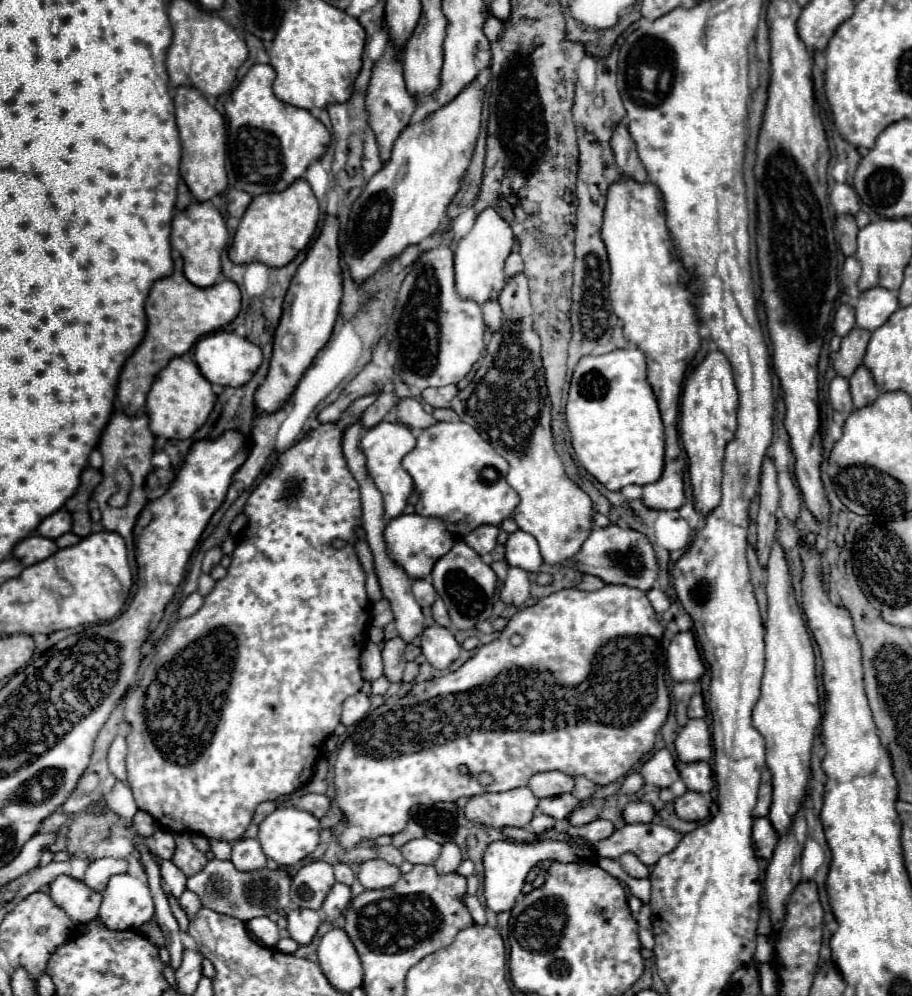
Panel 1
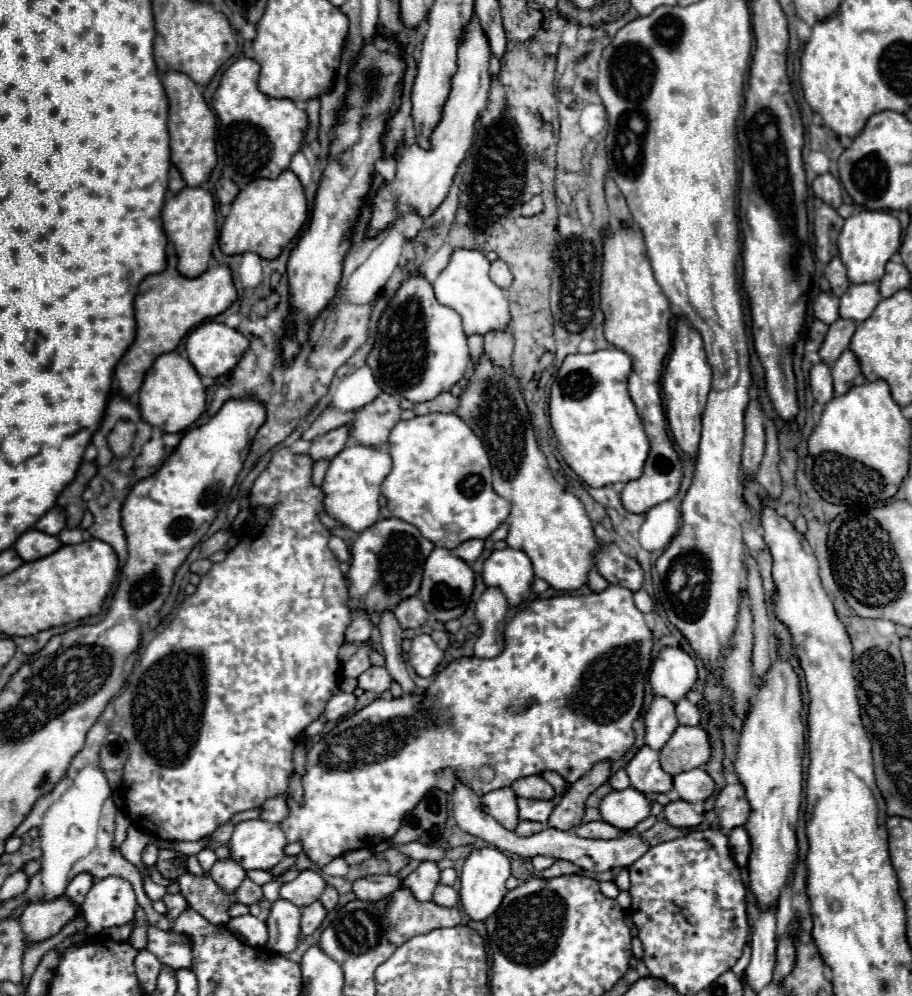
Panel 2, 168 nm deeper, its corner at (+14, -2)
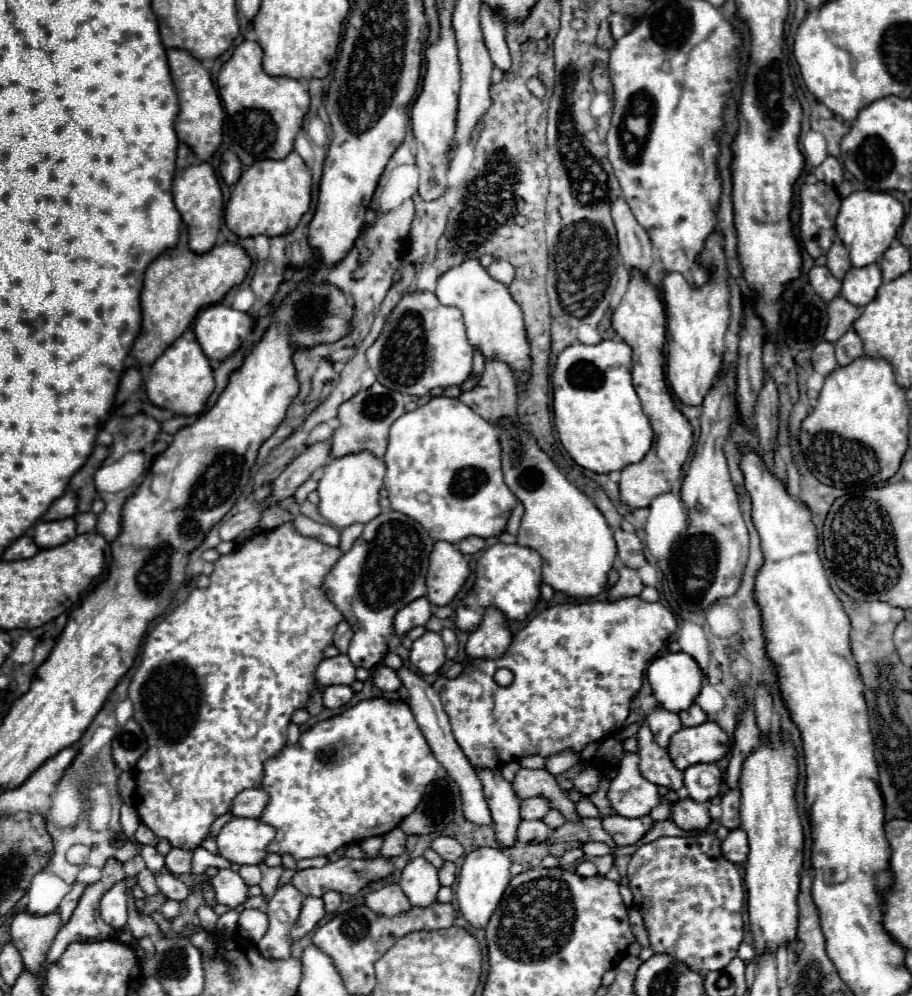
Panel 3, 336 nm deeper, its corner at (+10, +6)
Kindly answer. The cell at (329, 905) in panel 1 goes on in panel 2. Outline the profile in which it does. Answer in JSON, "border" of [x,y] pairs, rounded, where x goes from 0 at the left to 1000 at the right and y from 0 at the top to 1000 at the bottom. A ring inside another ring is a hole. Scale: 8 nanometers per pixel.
{"border":[[[351,905],[342,907],[342,909],[336,909],[331,913],[331,927],[329,927],[329,933],[331,933],[331,939],[342,939],[355,925],[360,915],[355,915],[355,909]]]}

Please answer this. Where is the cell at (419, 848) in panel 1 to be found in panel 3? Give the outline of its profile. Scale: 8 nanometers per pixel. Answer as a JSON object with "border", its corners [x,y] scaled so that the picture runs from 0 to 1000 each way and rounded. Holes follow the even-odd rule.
{"border":[[[478,840],[474,844],[474,852],[487,862],[487,864],[500,864],[507,856],[509,850],[498,842],[498,840]]]}

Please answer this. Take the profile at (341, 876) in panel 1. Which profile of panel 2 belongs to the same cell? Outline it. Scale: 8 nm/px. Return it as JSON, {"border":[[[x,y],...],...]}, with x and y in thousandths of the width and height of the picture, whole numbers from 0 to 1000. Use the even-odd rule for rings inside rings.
{"border":[[[357,891],[355,897],[353,897],[353,901],[351,901],[351,905],[355,907],[355,911],[357,911],[360,915],[366,913],[368,907],[371,907],[371,895],[368,895],[366,891]]]}

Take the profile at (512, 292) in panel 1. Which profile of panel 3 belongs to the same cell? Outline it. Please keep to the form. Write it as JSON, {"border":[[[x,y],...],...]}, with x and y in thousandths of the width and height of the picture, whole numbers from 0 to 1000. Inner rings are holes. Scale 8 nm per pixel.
{"border":[[[535,360],[535,383],[522,387],[518,393],[504,397],[504,401],[522,413],[529,421],[546,425],[548,421],[566,423],[566,379],[555,364]]]}

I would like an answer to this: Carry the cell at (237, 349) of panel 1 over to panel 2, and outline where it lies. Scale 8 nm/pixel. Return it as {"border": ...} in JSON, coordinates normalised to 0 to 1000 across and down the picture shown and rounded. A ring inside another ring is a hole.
{"border":[[[237,322],[221,324],[204,340],[206,360],[219,379],[239,381],[250,377],[268,352],[272,352],[272,340],[259,330]]]}

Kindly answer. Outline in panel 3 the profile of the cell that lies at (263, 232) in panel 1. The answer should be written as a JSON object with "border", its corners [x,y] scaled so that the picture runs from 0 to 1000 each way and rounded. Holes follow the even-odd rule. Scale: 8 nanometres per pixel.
{"border":[[[320,152],[316,158],[307,162],[287,160],[285,164],[272,168],[257,186],[254,198],[246,214],[248,226],[261,238],[314,236],[327,226],[331,216],[338,212],[340,188],[342,188],[342,176],[325,152]]]}

